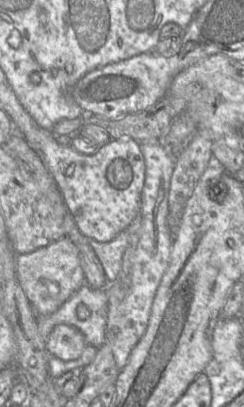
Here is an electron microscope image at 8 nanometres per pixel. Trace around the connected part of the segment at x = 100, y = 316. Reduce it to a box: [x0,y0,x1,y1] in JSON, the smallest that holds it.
[39,283,109,347]

